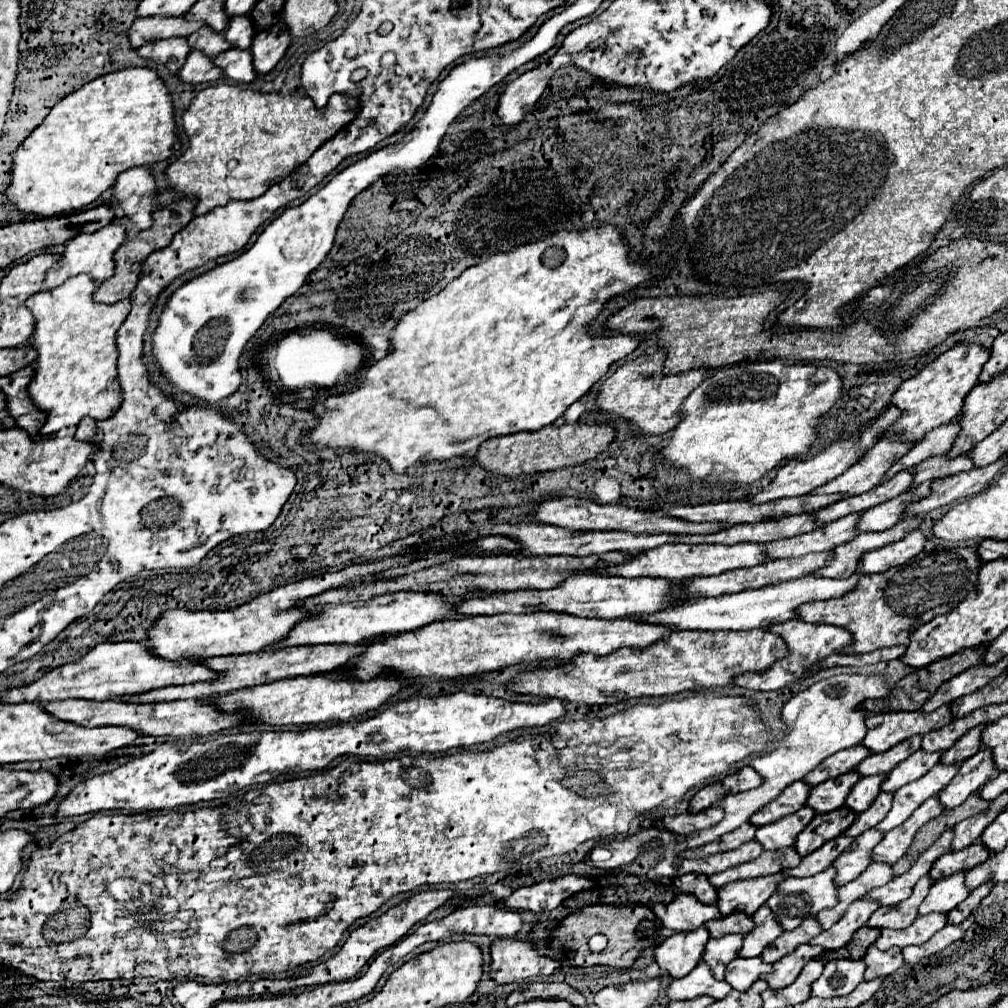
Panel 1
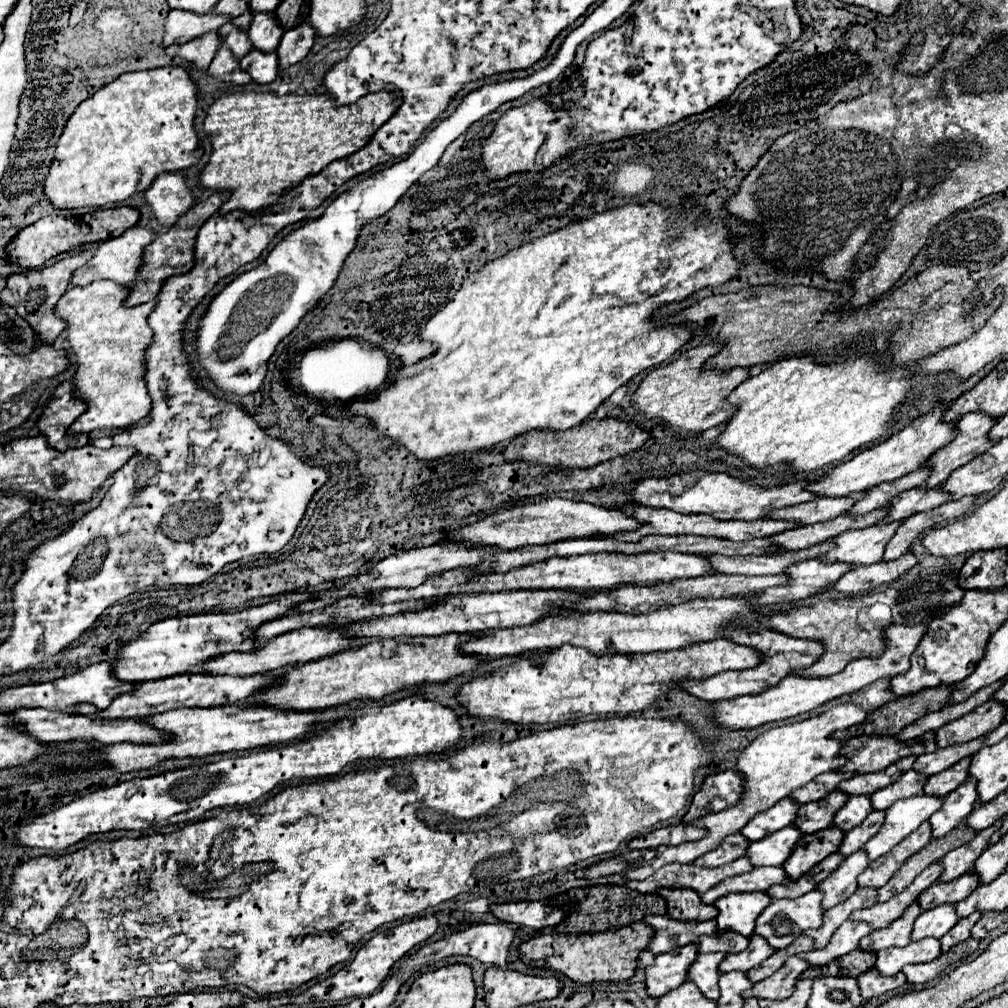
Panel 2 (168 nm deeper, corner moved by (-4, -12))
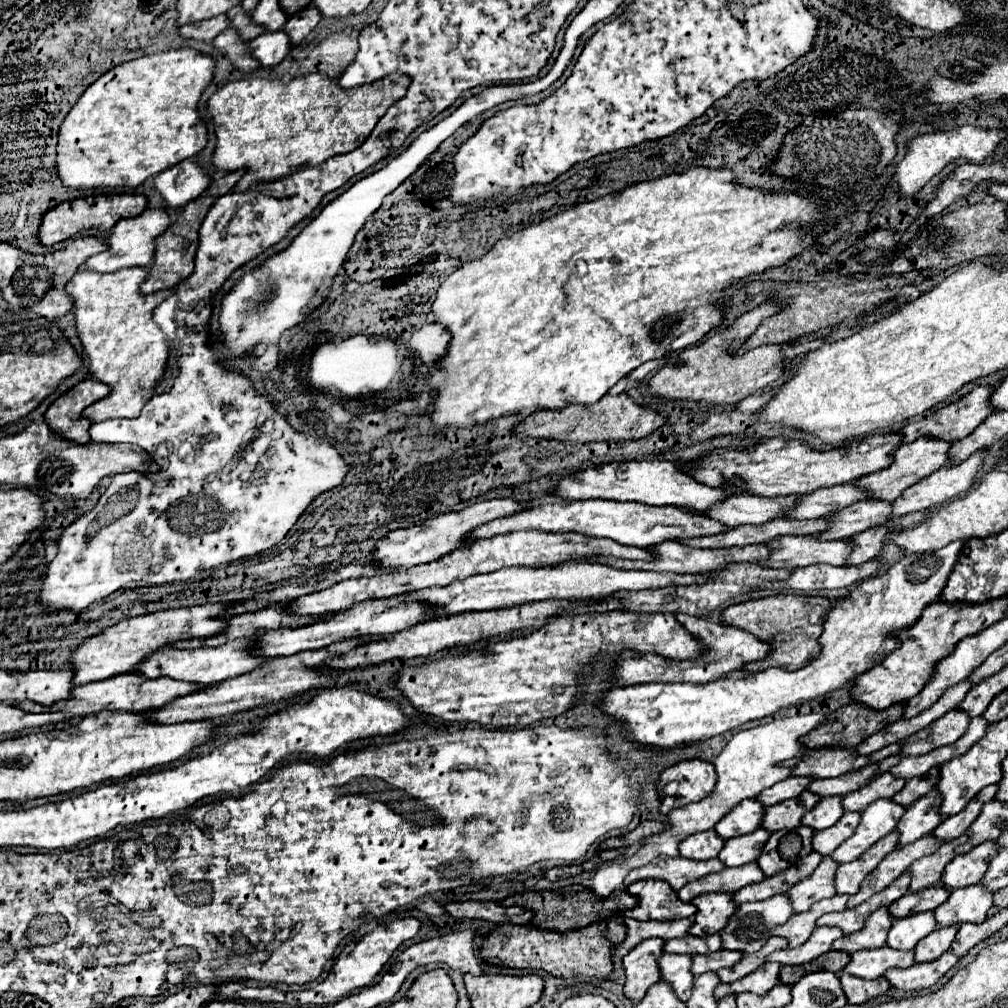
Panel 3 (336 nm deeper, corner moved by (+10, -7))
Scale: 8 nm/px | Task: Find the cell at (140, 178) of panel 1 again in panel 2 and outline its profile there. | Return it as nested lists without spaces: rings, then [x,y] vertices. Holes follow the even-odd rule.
[[[183,172],[161,174],[151,184],[145,198],[147,204],[153,208],[155,218],[165,226],[173,226],[177,218],[187,214],[195,204],[195,196],[191,188],[185,184]]]

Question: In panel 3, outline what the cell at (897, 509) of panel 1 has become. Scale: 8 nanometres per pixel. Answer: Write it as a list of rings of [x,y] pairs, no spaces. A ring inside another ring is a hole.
[[[785,535],[769,543],[773,547],[773,555],[763,559],[765,567],[773,569],[797,569],[817,563],[827,565],[847,565],[847,559],[853,551],[851,539],[833,539],[821,541],[815,535]]]

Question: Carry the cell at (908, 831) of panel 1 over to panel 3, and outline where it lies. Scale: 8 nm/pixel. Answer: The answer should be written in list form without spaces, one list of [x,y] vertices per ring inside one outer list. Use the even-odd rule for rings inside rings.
[[[893,831],[893,833],[885,835],[885,839],[877,841],[869,851],[865,851],[865,855],[861,855],[861,859],[855,859],[853,863],[843,863],[835,875],[837,893],[841,893],[841,895],[857,893],[861,887],[861,881],[881,863],[881,859],[887,853],[897,849],[897,845],[899,845],[899,833]]]

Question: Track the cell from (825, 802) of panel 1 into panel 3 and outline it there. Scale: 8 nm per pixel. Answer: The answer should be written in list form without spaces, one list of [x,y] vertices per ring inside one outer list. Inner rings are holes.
[[[807,789],[795,799],[787,799],[783,803],[767,807],[765,817],[763,817],[763,827],[771,833],[781,831],[781,829],[795,829],[801,825],[803,815],[809,813],[819,803],[819,799],[821,797],[817,793],[811,793]]]

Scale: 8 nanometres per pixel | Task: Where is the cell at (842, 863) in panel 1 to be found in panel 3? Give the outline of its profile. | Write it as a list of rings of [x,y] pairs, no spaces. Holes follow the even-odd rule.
[[[823,857],[819,867],[803,881],[793,885],[787,893],[793,901],[795,913],[807,911],[815,901],[821,901],[825,897],[833,897],[835,891],[835,871],[837,863],[831,857]]]

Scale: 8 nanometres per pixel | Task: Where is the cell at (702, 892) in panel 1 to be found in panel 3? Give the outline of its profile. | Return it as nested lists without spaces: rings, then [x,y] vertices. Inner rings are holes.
[[[655,879],[637,881],[629,885],[627,891],[639,897],[639,905],[633,907],[627,913],[627,917],[639,919],[639,921],[649,921],[649,919],[675,921],[683,917],[693,917],[697,913],[697,907],[693,903],[681,901],[665,881],[655,881]]]

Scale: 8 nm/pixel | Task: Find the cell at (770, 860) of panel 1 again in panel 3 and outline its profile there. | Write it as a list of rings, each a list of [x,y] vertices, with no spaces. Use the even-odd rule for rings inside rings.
[[[749,863],[749,865],[743,865],[743,867],[725,867],[719,873],[711,873],[711,875],[697,879],[697,881],[687,883],[677,895],[679,895],[681,901],[689,903],[701,893],[709,893],[709,891],[731,891],[731,893],[735,893],[741,887],[745,887],[749,883],[759,883],[763,879],[765,879],[765,875],[761,873],[757,863]]]

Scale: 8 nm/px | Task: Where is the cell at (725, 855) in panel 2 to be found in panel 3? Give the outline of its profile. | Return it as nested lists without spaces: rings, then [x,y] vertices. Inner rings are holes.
[[[703,831],[703,833],[695,833],[691,835],[689,839],[685,839],[681,845],[679,845],[679,853],[681,857],[687,857],[687,859],[713,859],[719,855],[719,851],[723,849],[723,839],[713,831]]]

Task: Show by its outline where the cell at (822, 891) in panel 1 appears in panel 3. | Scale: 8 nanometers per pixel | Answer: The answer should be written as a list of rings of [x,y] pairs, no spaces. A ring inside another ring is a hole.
[[[773,895],[765,901],[751,901],[751,903],[741,903],[737,909],[737,915],[727,923],[727,927],[719,933],[723,939],[723,949],[731,951],[745,951],[745,953],[755,953],[759,951],[767,939],[771,937],[771,929],[775,925],[783,925],[793,917],[793,903],[789,895]]]

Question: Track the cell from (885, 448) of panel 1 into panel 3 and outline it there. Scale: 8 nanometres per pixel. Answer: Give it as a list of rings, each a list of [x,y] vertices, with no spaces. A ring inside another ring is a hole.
[[[737,493],[725,499],[725,503],[717,503],[709,517],[729,527],[759,525],[785,517],[785,513],[793,509],[793,505],[795,497],[761,497],[751,493]]]

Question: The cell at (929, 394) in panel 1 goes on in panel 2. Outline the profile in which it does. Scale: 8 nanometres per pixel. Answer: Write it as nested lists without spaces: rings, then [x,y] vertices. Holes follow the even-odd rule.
[[[949,404],[937,406],[931,414],[917,418],[915,422],[911,422],[909,426],[905,426],[901,432],[897,432],[895,436],[889,436],[885,442],[879,442],[871,448],[867,448],[865,452],[855,454],[851,460],[835,466],[833,470],[825,472],[823,476],[819,476],[817,480],[811,480],[807,484],[809,492],[815,492],[817,496],[847,496],[853,492],[865,492],[881,482],[891,482],[897,480],[913,470],[919,470],[923,466],[923,462],[939,448],[943,448],[945,444],[949,444],[957,430],[955,424],[943,424],[943,410]]]

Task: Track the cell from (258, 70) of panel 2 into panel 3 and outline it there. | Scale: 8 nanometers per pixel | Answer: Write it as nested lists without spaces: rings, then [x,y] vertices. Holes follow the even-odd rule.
[[[267,31],[249,41],[251,55],[259,61],[259,67],[275,67],[285,59],[291,45],[285,31]]]

